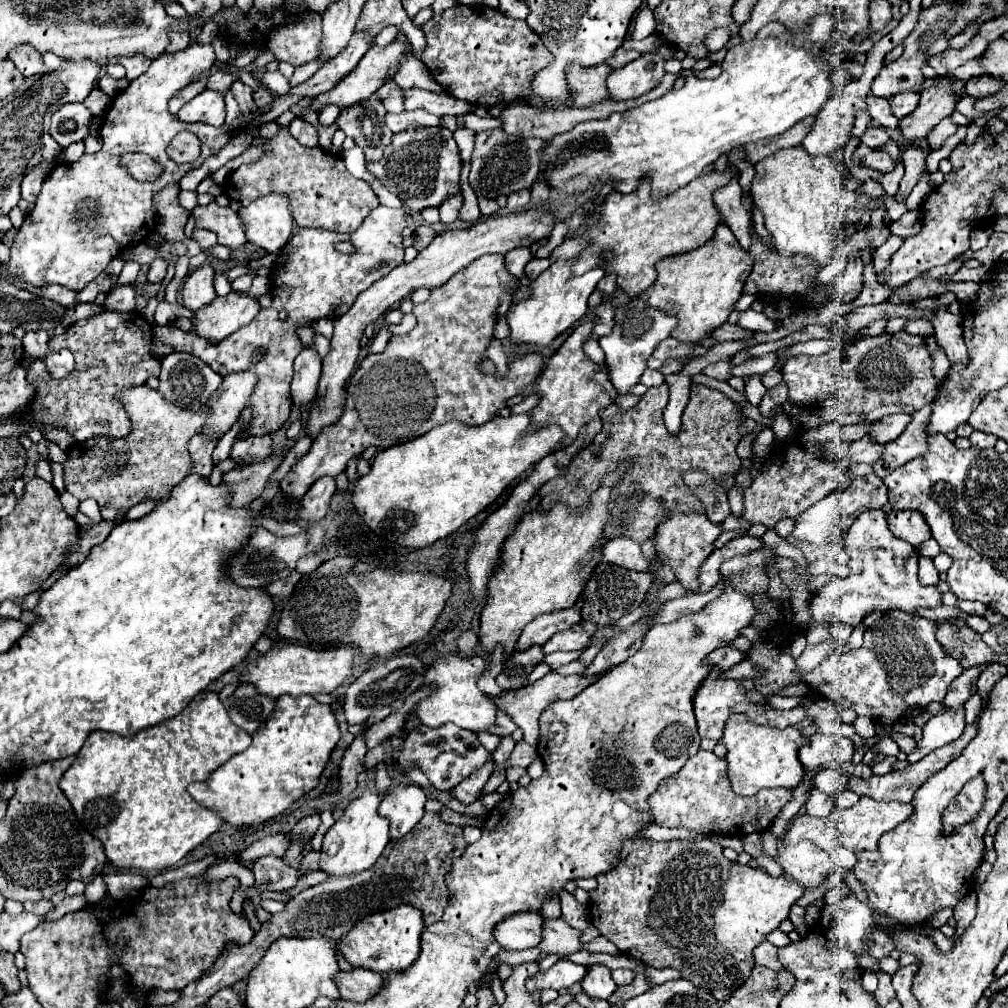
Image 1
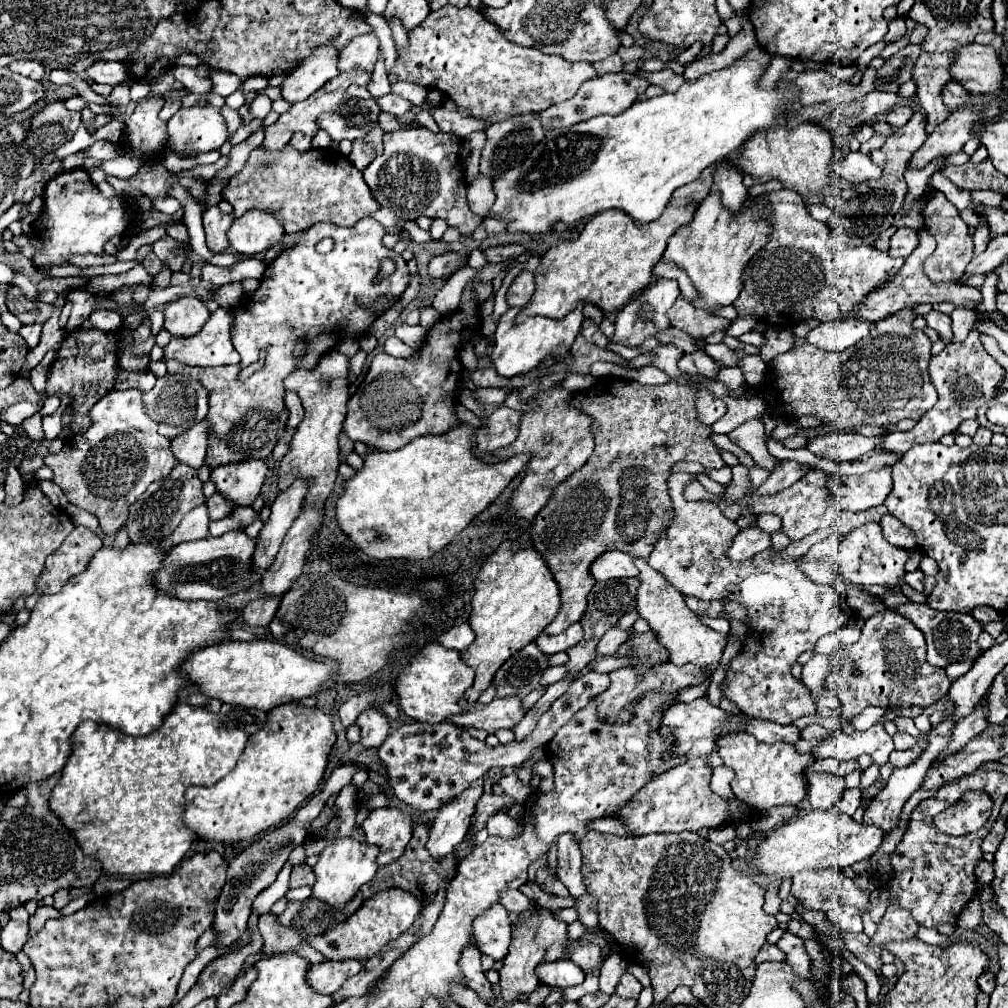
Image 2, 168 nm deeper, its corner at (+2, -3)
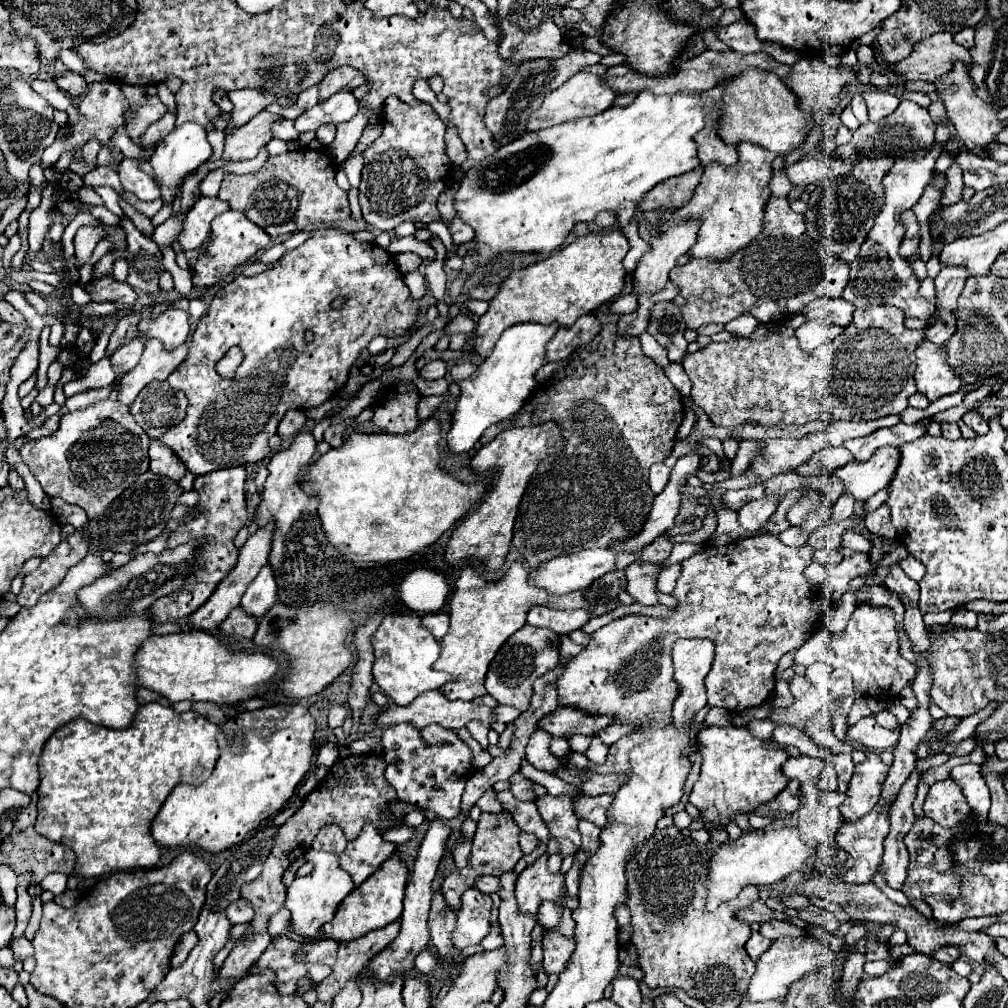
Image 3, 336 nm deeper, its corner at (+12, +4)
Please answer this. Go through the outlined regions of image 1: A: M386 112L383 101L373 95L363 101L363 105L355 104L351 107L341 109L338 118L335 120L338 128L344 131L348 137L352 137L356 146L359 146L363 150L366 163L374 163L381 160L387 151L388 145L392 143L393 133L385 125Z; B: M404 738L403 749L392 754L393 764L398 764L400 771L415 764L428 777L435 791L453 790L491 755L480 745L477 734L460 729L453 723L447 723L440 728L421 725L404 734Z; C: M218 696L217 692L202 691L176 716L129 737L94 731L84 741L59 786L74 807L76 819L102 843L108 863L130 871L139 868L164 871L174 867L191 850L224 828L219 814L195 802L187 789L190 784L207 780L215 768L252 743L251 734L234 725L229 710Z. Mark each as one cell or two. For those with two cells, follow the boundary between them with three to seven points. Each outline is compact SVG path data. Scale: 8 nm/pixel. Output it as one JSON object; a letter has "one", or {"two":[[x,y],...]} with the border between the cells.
{"A":"one","B":"one","C":"one"}

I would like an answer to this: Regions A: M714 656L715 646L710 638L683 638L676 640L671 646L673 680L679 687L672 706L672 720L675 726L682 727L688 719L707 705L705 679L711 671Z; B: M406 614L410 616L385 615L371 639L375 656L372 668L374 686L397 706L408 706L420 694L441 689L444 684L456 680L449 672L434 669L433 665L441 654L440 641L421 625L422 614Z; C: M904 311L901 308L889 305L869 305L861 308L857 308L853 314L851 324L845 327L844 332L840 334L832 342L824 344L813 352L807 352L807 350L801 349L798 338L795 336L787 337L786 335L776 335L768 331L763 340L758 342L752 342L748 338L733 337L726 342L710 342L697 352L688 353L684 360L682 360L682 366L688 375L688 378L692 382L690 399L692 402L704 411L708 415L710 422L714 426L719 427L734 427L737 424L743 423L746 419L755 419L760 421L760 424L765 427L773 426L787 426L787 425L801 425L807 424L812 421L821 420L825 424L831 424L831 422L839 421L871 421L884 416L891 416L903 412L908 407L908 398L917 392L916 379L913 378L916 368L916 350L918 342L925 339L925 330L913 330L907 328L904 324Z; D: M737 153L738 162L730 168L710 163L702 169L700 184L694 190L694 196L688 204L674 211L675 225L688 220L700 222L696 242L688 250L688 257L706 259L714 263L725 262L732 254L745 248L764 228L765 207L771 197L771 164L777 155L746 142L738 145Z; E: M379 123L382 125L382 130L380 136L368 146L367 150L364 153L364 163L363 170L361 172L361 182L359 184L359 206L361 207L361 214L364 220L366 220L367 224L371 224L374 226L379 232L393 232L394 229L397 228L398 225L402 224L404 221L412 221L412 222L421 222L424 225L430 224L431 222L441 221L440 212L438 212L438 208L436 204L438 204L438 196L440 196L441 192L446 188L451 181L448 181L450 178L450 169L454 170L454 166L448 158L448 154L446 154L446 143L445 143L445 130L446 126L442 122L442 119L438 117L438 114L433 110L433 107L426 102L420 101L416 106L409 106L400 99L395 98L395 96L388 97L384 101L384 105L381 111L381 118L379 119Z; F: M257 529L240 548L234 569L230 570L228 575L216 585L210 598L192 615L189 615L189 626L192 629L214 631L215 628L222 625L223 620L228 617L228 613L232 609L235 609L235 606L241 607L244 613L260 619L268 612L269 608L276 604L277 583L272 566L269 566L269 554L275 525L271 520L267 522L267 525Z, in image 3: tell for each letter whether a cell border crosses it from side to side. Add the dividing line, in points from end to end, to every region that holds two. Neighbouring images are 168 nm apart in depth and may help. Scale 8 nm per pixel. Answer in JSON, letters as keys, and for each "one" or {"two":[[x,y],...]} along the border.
{"A":"one","B":"one","C":"one","D":"one","E":"one","F":{"two":[[268,563],[247,584],[239,605]]}}

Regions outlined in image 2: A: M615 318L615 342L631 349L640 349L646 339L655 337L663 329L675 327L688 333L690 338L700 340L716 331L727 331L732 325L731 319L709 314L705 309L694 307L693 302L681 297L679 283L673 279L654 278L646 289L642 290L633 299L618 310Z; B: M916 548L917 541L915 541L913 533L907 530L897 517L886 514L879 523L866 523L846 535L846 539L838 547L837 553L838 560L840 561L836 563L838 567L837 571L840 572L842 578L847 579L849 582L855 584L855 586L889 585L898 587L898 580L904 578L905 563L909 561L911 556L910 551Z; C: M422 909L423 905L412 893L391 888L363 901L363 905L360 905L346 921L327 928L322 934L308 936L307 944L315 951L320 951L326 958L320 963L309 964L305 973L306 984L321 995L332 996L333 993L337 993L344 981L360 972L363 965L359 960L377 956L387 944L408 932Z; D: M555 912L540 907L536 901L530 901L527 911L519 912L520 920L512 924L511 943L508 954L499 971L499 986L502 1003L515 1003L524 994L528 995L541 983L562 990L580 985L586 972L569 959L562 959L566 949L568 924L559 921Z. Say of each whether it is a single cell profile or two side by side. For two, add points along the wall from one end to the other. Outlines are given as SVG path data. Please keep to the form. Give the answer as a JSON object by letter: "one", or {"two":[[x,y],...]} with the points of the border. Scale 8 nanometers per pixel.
{"A":{"two":[[680,297],[671,305],[666,313],[671,326]]},"B":{"two":[[879,523],[881,534],[891,544],[909,551]]},"C":{"two":[[326,958],[334,960],[353,958],[358,960]]},"D":{"two":[[559,957],[546,959],[535,969],[540,983]]}}

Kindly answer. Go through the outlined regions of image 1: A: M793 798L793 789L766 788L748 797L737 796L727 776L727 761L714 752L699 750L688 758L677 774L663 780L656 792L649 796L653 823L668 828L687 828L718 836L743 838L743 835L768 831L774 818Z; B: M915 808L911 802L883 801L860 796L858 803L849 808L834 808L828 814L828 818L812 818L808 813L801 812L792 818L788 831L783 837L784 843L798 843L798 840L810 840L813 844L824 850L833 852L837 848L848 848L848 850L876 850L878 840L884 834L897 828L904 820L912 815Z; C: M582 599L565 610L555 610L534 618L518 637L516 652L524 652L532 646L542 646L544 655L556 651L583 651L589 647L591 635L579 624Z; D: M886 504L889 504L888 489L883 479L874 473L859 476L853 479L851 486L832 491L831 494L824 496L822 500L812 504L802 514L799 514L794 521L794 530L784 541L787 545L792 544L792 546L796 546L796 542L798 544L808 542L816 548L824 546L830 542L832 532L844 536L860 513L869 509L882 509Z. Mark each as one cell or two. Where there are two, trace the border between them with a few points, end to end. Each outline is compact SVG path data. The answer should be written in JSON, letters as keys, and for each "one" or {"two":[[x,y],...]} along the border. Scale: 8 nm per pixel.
{"A":"one","B":"one","C":{"two":[[579,624],[555,633],[542,646]]},"D":"one"}

